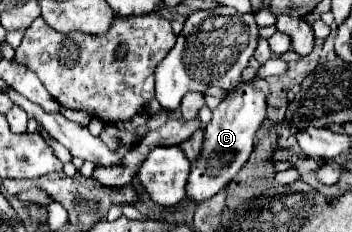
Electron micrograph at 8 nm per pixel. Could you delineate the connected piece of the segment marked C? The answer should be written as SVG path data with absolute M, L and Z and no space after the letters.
M256 76L248 82L240 82L212 112L212 120L204 130L200 156L192 164L192 172L188 178L188 198L196 202L206 200L214 196L218 190L222 190L240 172L240 168L246 164L254 148L254 136L262 128L262 122L266 120L268 94L270 94L268 80Z

